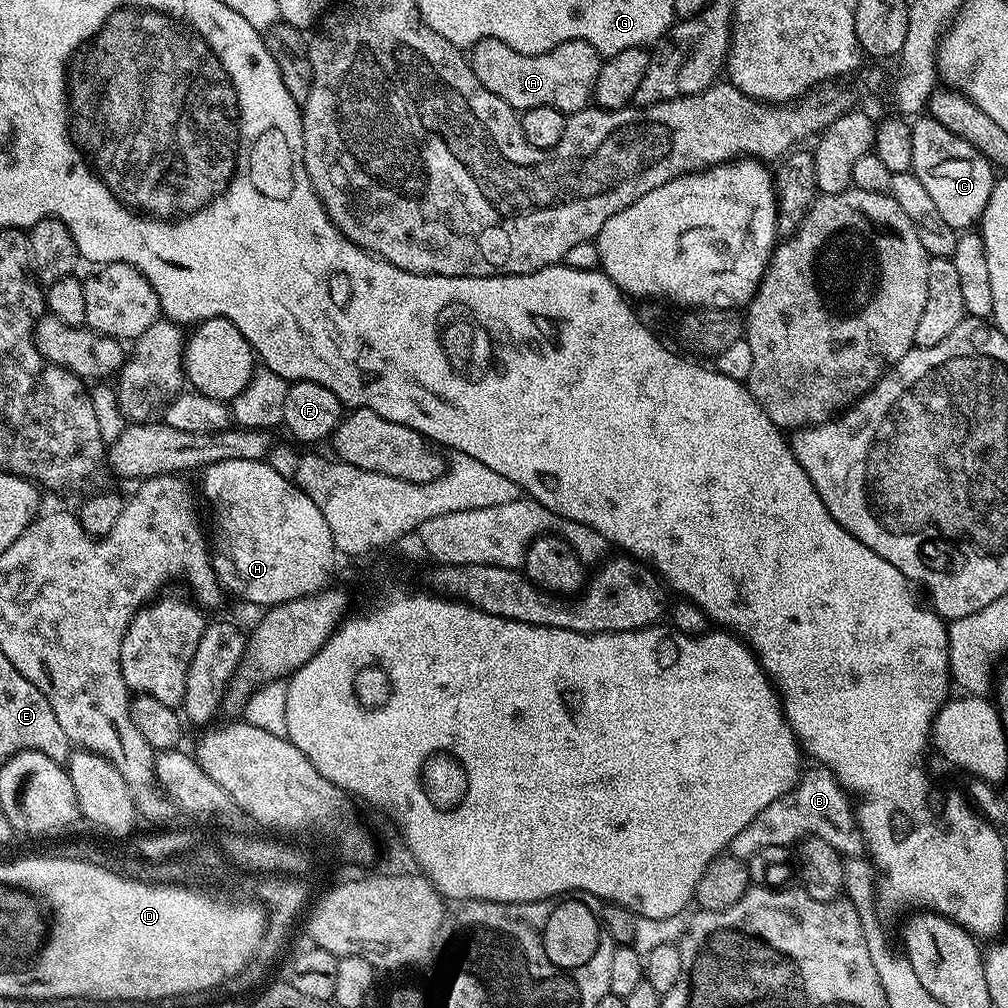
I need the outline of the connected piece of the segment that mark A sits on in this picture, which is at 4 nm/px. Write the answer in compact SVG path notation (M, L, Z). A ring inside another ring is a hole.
M486 38L472 45L470 63L478 82L482 82L482 86L486 86L486 90L490 90L490 94L498 94L498 98L506 101L511 108L523 110L534 106L554 106L554 110L571 114L589 107L596 90L596 79L602 57L596 53L594 46L585 40L562 42L558 46L554 46L554 50L531 56L506 46L506 42L502 42L498 38Z

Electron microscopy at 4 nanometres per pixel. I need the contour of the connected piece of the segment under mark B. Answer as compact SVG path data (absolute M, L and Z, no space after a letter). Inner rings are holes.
M812 766L809 772L807 769L790 791L770 802L770 806L766 806L766 810L762 810L762 814L758 814L758 818L746 826L746 830L734 837L730 852L747 862L751 856L758 854L758 850L766 850L766 846L796 846L809 836L830 842L830 846L834 846L834 850L843 857L859 856L865 851L853 801L836 780L835 774L823 766Z

